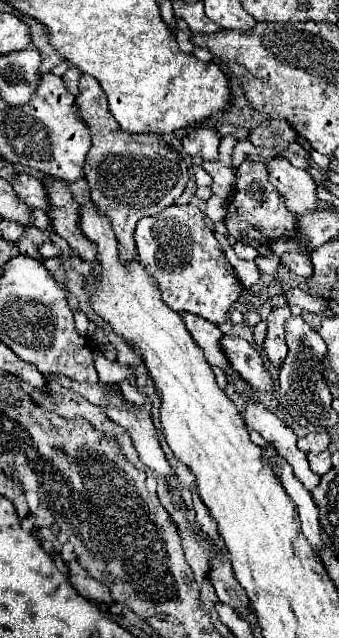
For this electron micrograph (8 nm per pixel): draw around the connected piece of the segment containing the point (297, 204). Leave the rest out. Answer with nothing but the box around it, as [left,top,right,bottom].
[267,156,319,214]

